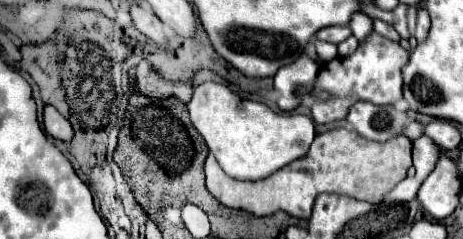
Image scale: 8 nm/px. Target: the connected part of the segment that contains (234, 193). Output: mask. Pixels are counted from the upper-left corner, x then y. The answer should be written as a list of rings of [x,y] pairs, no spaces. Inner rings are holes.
[[[333,129],[333,131],[327,131],[327,133],[321,133],[315,137],[309,153],[303,157],[303,159],[297,159],[289,165],[285,165],[283,169],[279,169],[277,173],[269,175],[267,179],[261,179],[261,181],[235,181],[231,177],[227,177],[223,173],[223,169],[217,165],[215,157],[209,155],[207,161],[205,161],[205,177],[207,177],[207,189],[209,193],[219,201],[223,203],[225,207],[231,207],[231,209],[243,209],[243,211],[249,211],[253,215],[271,215],[275,211],[285,211],[293,217],[299,217],[299,219],[309,219],[311,215],[311,209],[313,209],[313,203],[315,203],[315,197],[319,193],[335,193],[335,195],[345,195],[345,197],[351,197],[351,199],[359,199],[359,201],[369,201],[369,203],[381,203],[387,193],[407,177],[407,169],[411,167],[411,141],[407,137],[395,137],[387,143],[375,143],[375,141],[367,141],[363,137],[359,137],[355,131],[349,131],[349,129]]]

